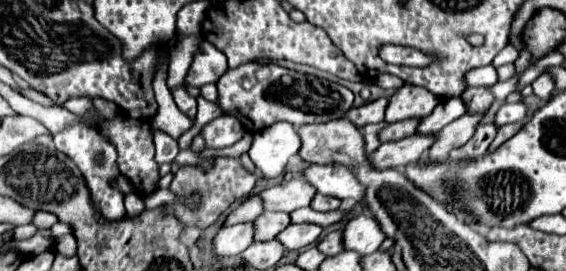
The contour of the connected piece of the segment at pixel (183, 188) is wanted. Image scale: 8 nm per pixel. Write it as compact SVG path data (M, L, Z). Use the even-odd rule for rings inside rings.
M219 157L219 159L215 159L215 165L211 169L199 169L195 165L181 165L179 171L175 173L173 183L171 183L171 191L179 193L179 195L187 195L187 193L199 191L203 195L201 205L197 209L187 209L183 205L175 207L177 217L181 221L185 221L185 229L181 235L181 241L191 249L202 229L213 225L221 217L221 213L225 213L235 201L249 197L249 193L253 191L255 183L257 183L257 173L247 171L239 163L239 159L233 159L233 157Z

